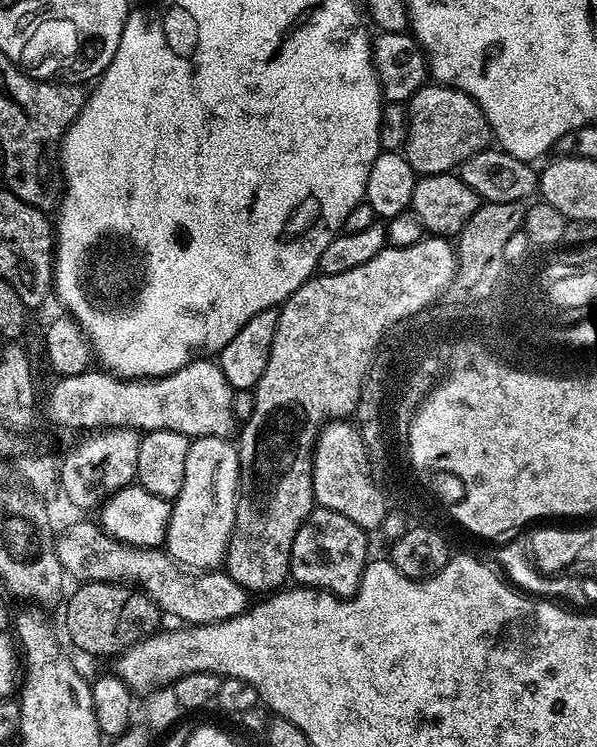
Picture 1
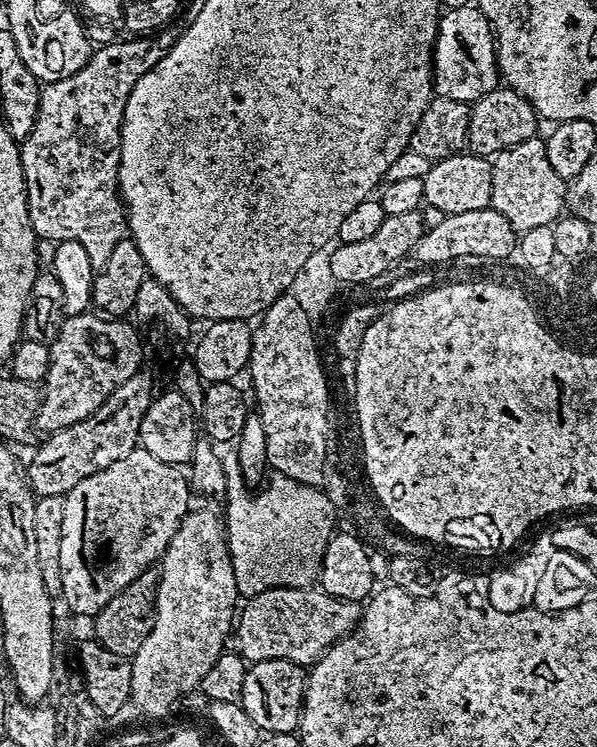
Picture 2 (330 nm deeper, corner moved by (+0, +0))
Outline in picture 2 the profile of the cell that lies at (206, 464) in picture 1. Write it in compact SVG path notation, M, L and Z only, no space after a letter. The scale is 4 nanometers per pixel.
M208 508L189 511L178 526L174 538L170 538L170 546L158 561L160 581L158 582L158 598L156 599L156 617L150 634L146 634L146 642L138 646L131 656L133 705L137 704L148 716L164 716L172 703L176 704L188 692L199 689L202 678L206 678L206 670L214 666L214 662L225 651L227 642L234 632L234 617L238 612L238 593L232 555L228 549L226 524Z

